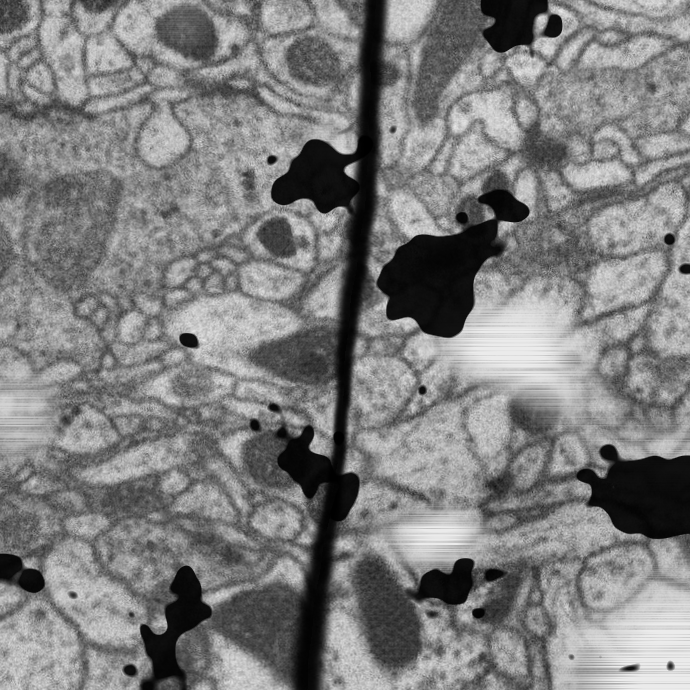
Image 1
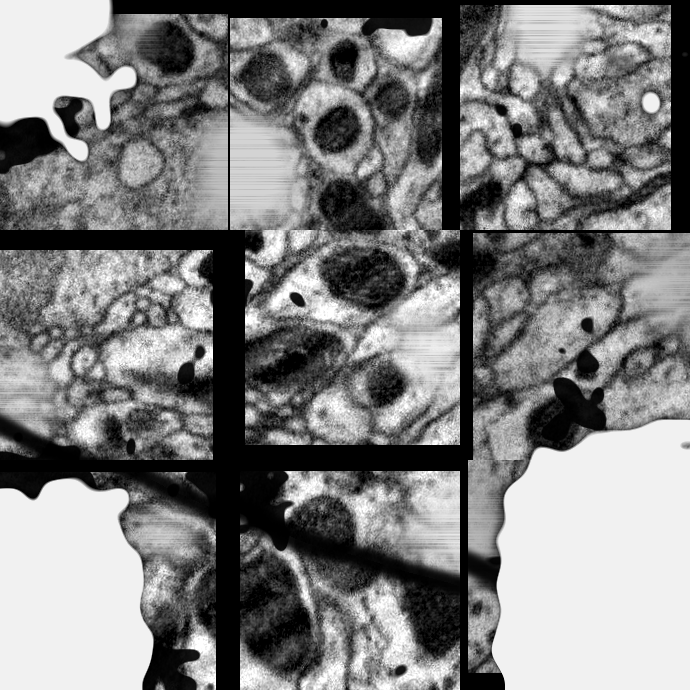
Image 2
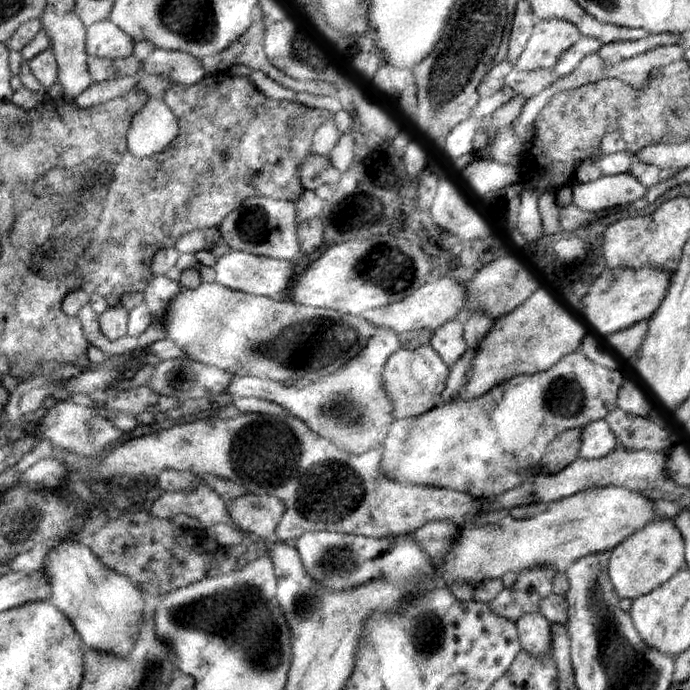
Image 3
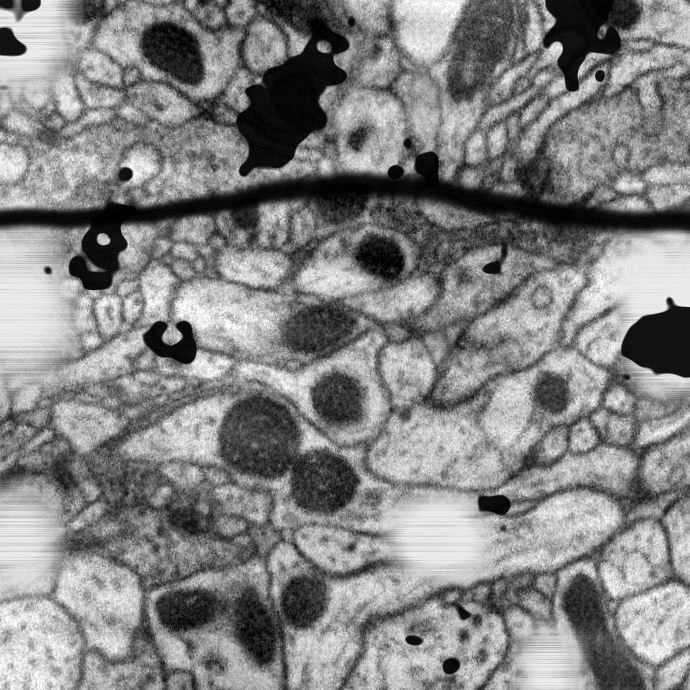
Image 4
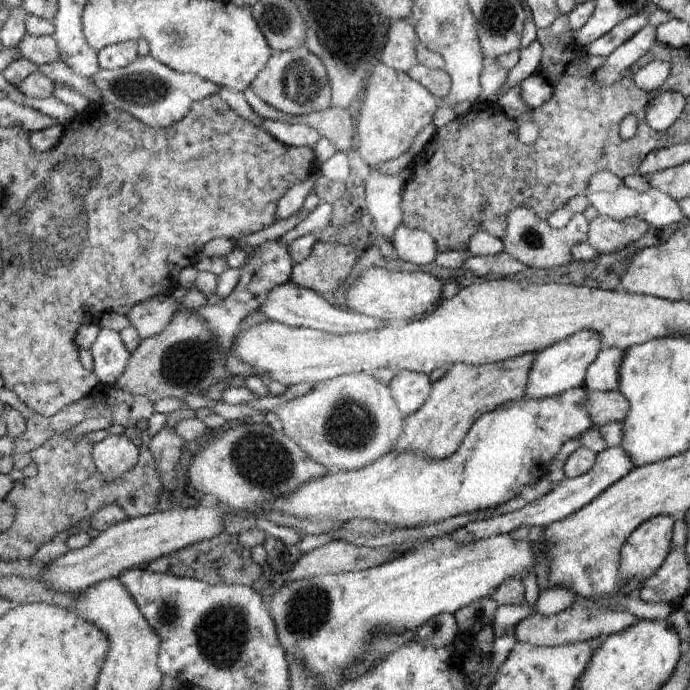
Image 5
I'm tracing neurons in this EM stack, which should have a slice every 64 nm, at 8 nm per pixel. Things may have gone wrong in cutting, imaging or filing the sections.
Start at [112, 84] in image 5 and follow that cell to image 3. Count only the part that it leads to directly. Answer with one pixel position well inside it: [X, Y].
[185, 70]

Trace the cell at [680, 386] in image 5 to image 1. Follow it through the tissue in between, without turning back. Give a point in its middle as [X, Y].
[684, 325]

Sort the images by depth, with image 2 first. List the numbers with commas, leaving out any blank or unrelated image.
2, 1, 3, 4, 5

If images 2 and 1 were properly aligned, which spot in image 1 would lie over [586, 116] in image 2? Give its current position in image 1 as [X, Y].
[593, 104]

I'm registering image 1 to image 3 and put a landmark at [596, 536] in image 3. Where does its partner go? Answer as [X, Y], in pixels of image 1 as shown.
[569, 548]

